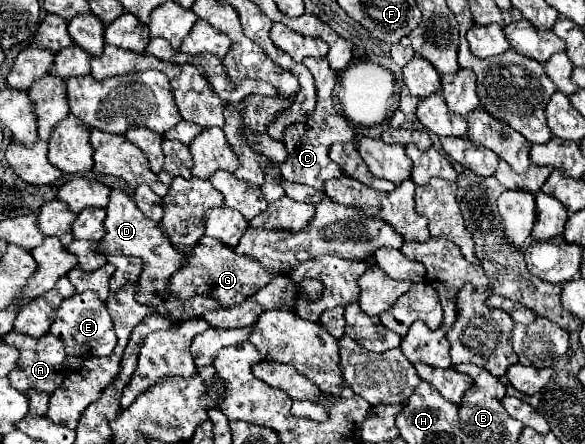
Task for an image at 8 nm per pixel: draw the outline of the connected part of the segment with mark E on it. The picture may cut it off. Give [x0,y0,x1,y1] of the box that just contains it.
[49,292,117,358]

